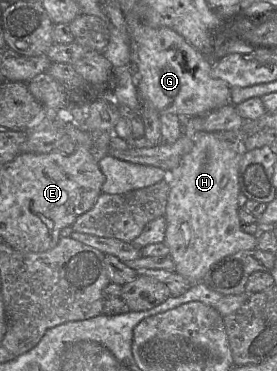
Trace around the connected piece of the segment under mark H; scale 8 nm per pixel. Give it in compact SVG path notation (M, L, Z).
M197 131L191 139L194 142L192 150L182 158L178 166L166 171L169 175L169 195L164 215L166 232L163 243L169 248L175 272L194 285L201 282L208 270L223 258L239 251L255 249L257 238L242 231L238 216L242 201L238 183L241 144L231 143L217 133L205 131Z

